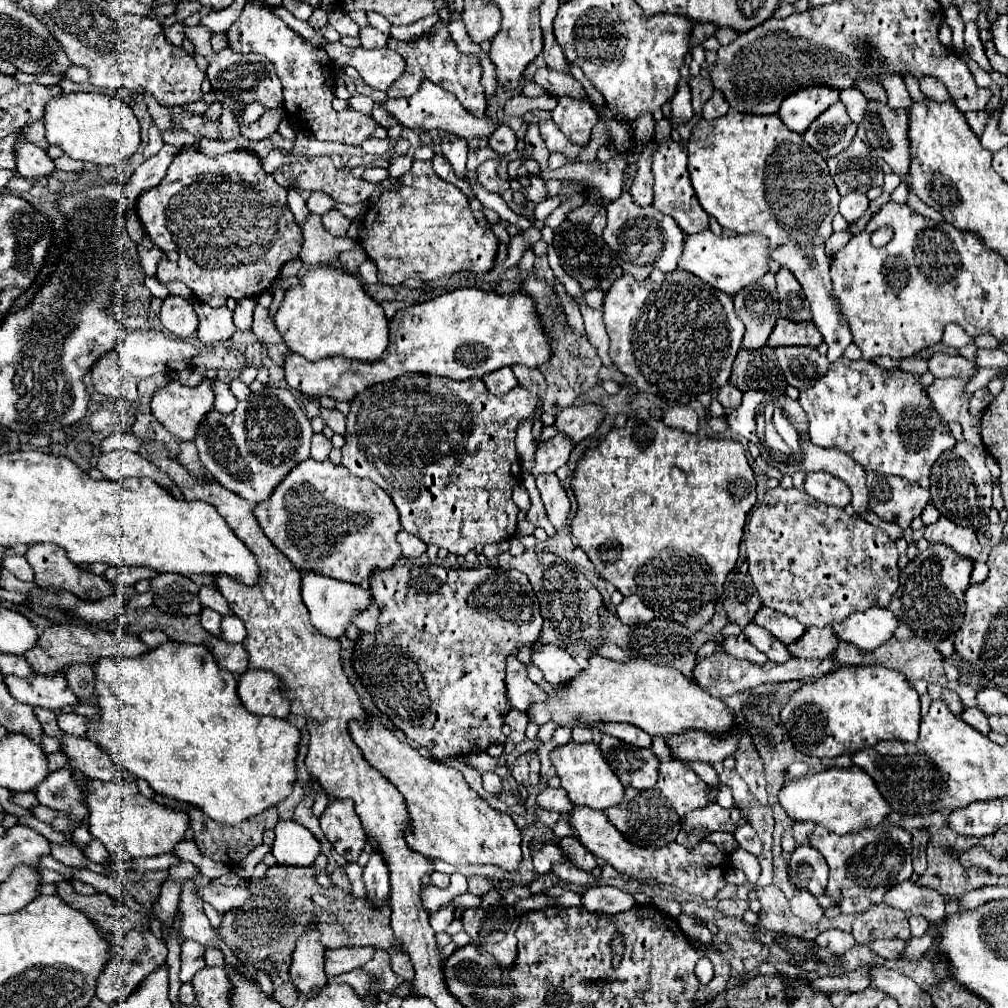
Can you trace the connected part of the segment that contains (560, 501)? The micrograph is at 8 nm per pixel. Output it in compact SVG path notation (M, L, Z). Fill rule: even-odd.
M556 473L538 475L536 477L536 487L538 487L540 495L542 495L542 503L544 503L546 511L548 511L550 523L560 531L562 525L566 523L568 511L570 511L570 501L568 501L566 489L558 481Z

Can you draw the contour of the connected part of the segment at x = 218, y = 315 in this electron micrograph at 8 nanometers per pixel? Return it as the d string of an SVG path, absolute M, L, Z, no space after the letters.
M196 301L194 309L200 319L198 339L202 341L202 345L222 345L234 335L236 327L232 323L232 311L228 307L212 309L206 303Z

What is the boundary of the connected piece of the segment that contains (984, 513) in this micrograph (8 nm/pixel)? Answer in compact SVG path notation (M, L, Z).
M958 441L954 449L944 451L936 459L930 473L930 495L934 507L942 513L942 517L962 527L970 527L974 531L990 525L988 513L992 509L992 481L990 471L984 465L984 457L986 451L982 447Z

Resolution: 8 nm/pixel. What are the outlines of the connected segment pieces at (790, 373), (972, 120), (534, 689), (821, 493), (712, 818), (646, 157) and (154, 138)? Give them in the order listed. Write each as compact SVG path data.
M786 345L776 347L774 351L786 381L798 391L804 391L806 387L810 387L810 383L816 383L818 377L822 377L830 367L828 359L822 357L814 347Z
M974 111L974 113L966 113L964 117L966 117L966 121L968 121L970 129L980 137L980 135L982 135L982 131L984 131L984 125L986 125L988 115L986 115L984 111Z
M516 657L506 661L506 689L512 707L525 712L533 703L546 703L546 693L528 679L526 665Z
M806 473L804 481L804 491L814 497L816 501L822 501L826 505L834 507L846 507L850 503L850 489L840 481L834 479L832 475L826 473Z
M710 803L708 807L692 811L682 819L684 829L710 829L726 833L734 833L744 823L748 823L748 817L738 807L722 809L718 803Z
M649 141L643 149L638 160L638 171L636 171L636 177L632 181L632 187L630 187L630 193L634 197L634 203L640 205L640 207L646 207L646 205L652 205L652 199L654 199L654 193L652 193L652 185L654 185L654 177L652 177L652 171L650 171L650 165L652 165L652 155L656 146L652 141Z
M152 125L150 127L150 141L148 141L148 145L146 145L146 149L144 149L144 157L148 159L148 157L154 157L158 151L160 151L160 147L162 147L164 143L162 143L162 139L160 139L160 131L158 131L158 127L156 125Z

